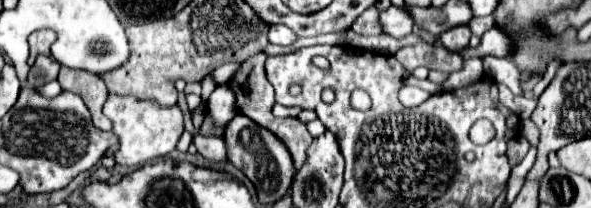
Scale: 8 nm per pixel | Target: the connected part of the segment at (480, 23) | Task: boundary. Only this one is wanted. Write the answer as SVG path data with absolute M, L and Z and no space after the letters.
M493 16L473 18L473 20L469 22L469 28L471 28L471 32L473 32L473 34L477 34L477 36L483 36L483 32L485 32L485 30L489 30L491 26L495 26L495 18L493 18Z

